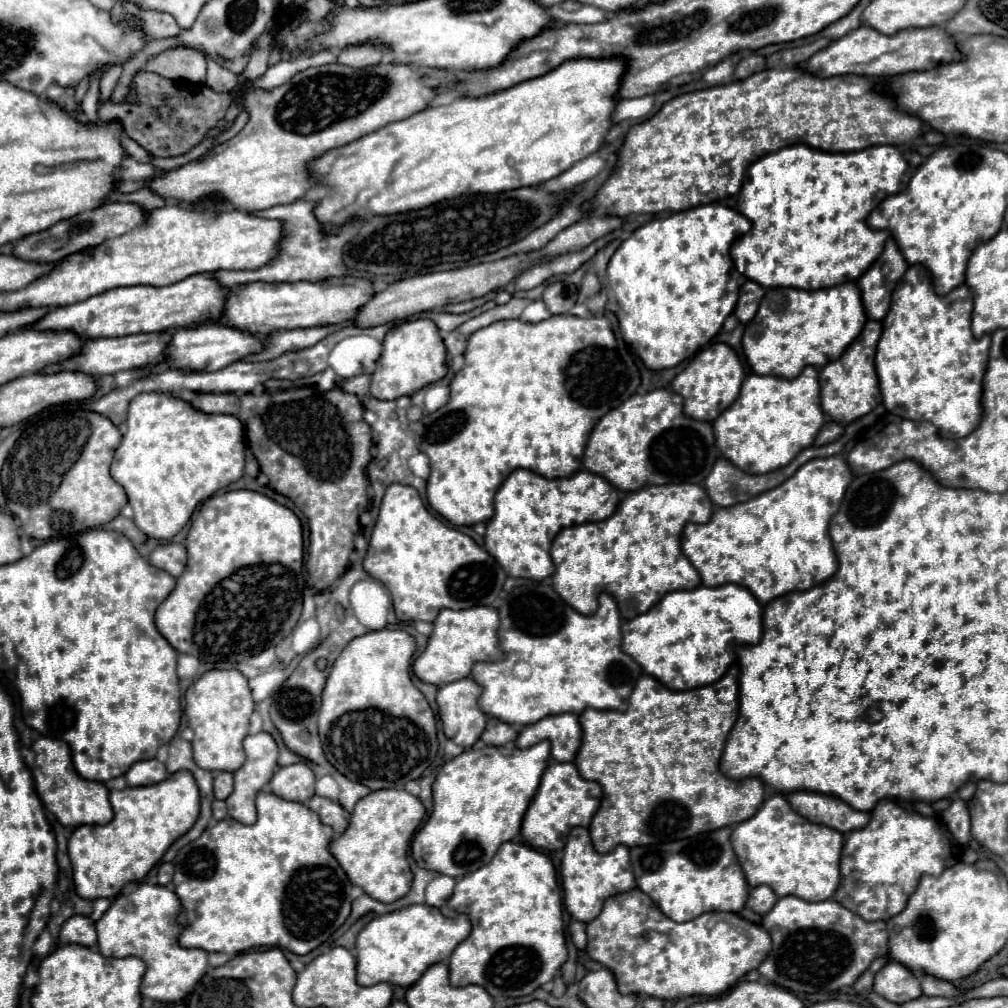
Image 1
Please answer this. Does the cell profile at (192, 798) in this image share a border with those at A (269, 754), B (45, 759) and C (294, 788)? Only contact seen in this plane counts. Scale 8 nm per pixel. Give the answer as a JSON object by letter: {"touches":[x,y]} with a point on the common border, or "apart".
{"A":"apart","B":{"touches":[99,824]},"C":"apart"}

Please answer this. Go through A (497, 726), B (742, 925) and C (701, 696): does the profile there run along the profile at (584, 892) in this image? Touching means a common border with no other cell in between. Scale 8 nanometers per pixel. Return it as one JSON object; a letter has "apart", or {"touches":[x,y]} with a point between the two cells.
{"A":"apart","B":{"touches":[607,899]},"C":{"touches":[604,852]}}

